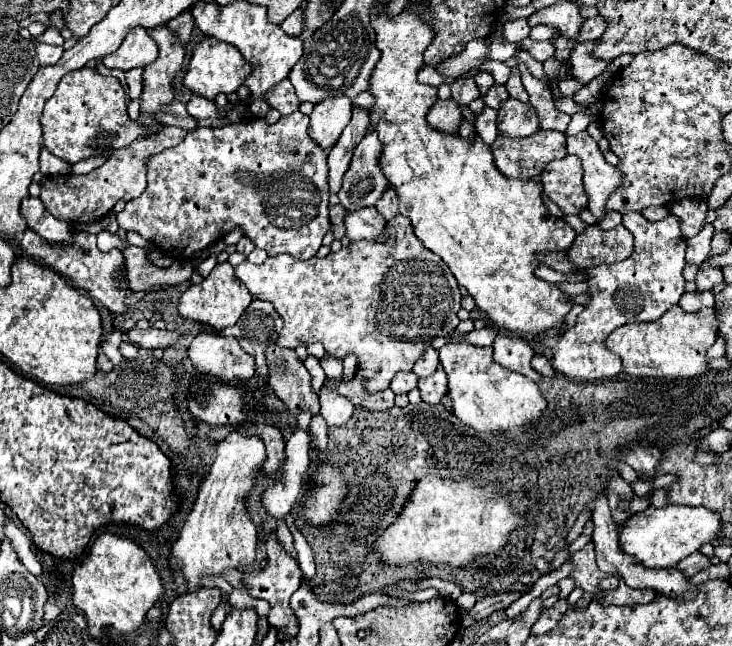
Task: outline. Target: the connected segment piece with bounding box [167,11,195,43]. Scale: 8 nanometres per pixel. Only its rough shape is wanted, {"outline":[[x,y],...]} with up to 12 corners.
{"outline":[[189,11],[167,23],[183,43],[191,37],[193,19]]}

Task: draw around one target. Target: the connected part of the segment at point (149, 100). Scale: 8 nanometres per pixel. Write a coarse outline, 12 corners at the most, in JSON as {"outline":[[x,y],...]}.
{"outline":[[167,25],[147,29],[159,57],[143,67],[141,109],[173,101],[185,49]]}

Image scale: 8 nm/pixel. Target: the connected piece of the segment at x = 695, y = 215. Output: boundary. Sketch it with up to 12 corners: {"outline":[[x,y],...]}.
{"outline":[[700,198],[675,201],[669,211],[679,217],[681,235],[701,231],[707,203]]}

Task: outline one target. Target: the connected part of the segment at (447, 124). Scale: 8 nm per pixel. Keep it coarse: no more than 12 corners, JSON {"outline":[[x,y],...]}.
{"outline":[[449,99],[435,103],[429,125],[457,133],[461,107]]}

